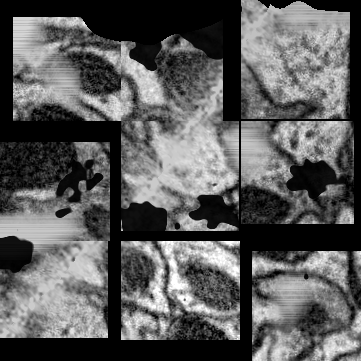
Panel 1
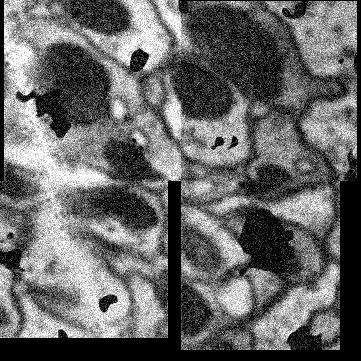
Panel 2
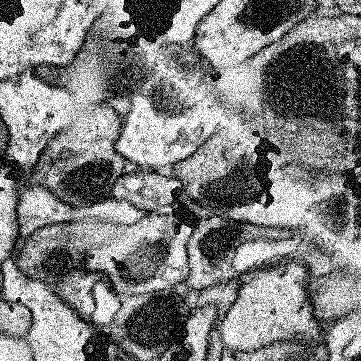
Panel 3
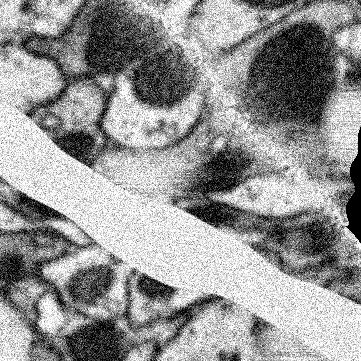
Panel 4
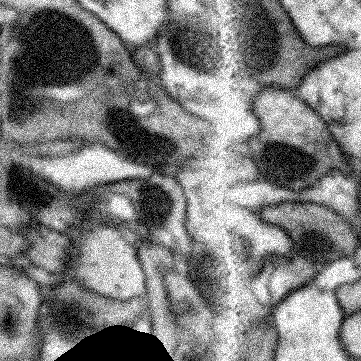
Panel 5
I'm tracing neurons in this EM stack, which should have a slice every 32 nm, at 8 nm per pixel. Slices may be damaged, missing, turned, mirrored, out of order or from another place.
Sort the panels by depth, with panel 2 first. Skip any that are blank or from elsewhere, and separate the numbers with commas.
2, 4, 3, 1, 5

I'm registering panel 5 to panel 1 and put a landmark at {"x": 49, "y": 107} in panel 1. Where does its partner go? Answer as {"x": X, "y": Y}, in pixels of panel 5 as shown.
{"x": 49, "y": 10}

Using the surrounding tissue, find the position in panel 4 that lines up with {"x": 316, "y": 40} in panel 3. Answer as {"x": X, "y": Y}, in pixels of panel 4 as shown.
{"x": 316, "y": 23}

